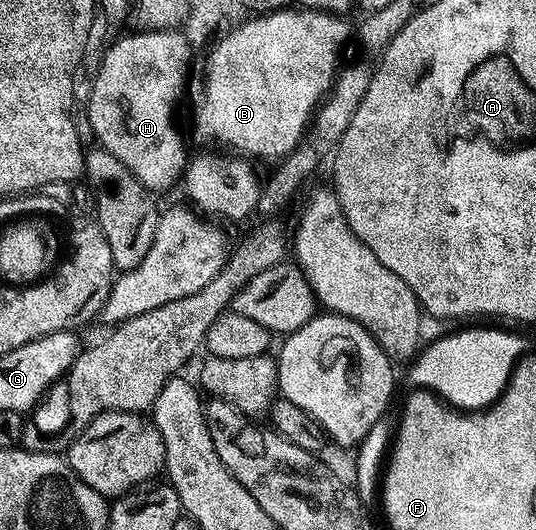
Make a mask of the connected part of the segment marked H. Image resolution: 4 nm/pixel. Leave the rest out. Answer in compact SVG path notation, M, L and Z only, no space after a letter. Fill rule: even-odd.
M181 29L177 30L138 30L134 34L126 34L123 38L118 38L102 54L102 63L98 66L98 71L94 74L94 83L90 86L90 103L86 106L86 118L90 121L90 130L98 137L97 145L103 150L107 150L116 160L120 160L140 180L140 184L151 192L166 190L174 181L181 179L185 166L188 162L186 152L182 148L182 138L174 131L174 105L178 102L178 97L182 94L182 88L186 84L186 65L190 62L192 47Z

